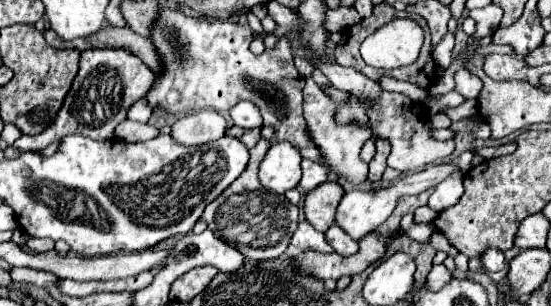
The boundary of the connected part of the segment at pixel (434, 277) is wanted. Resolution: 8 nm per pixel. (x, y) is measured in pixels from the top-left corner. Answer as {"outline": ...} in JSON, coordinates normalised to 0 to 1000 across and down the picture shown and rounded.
{"outline":[[[788,863],[775,902],[773,935],[777,948],[799,948],[817,918],[817,889],[806,863]]]}

